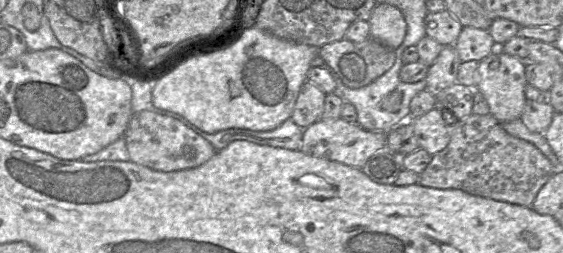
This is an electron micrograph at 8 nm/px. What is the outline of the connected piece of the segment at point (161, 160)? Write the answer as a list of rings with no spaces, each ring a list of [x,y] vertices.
[[[148,110],[133,113],[125,132],[125,141],[132,162],[162,172],[199,167],[216,153],[208,140],[181,121]]]

